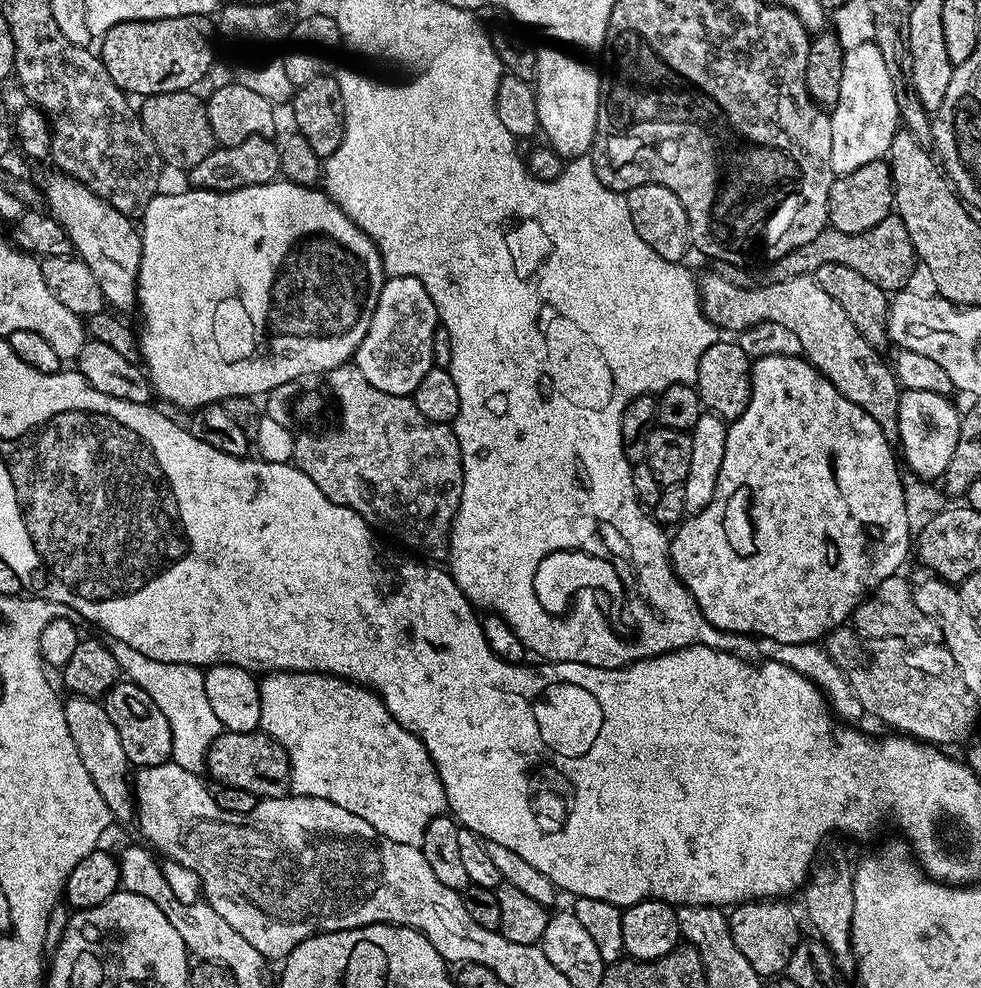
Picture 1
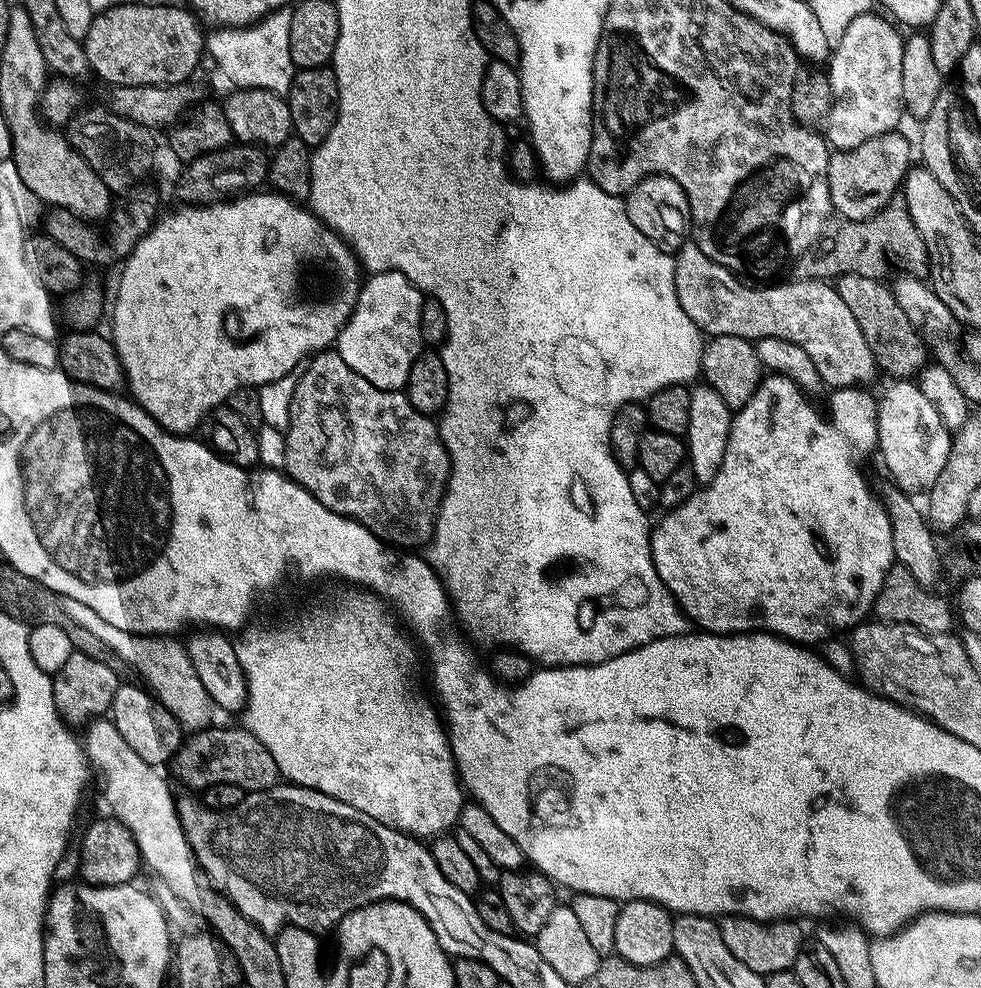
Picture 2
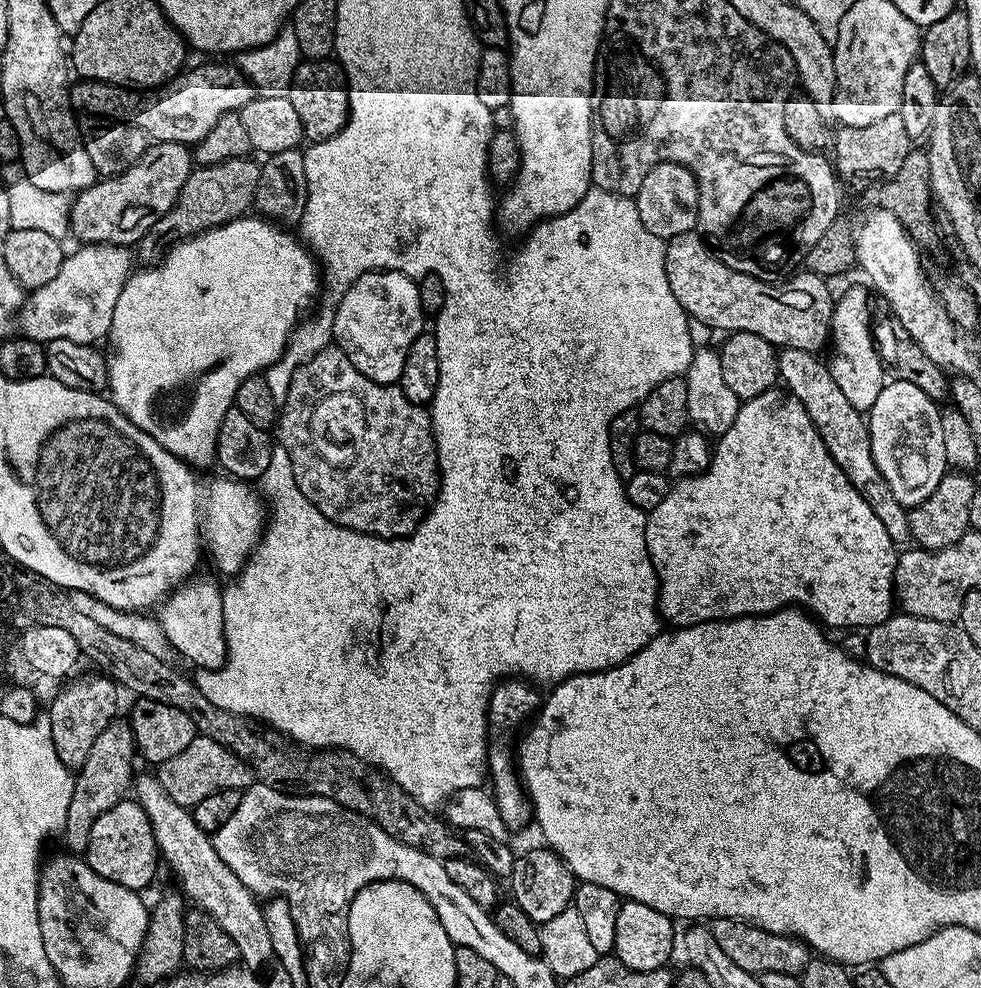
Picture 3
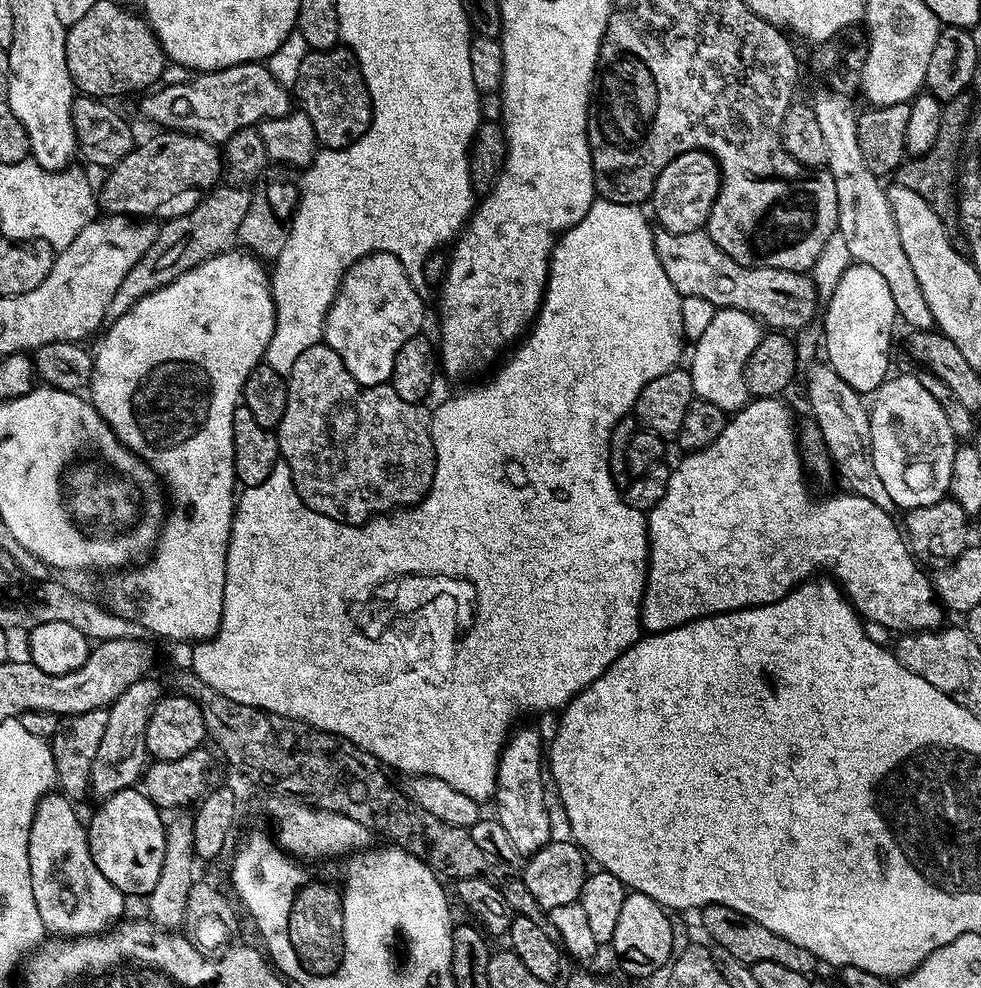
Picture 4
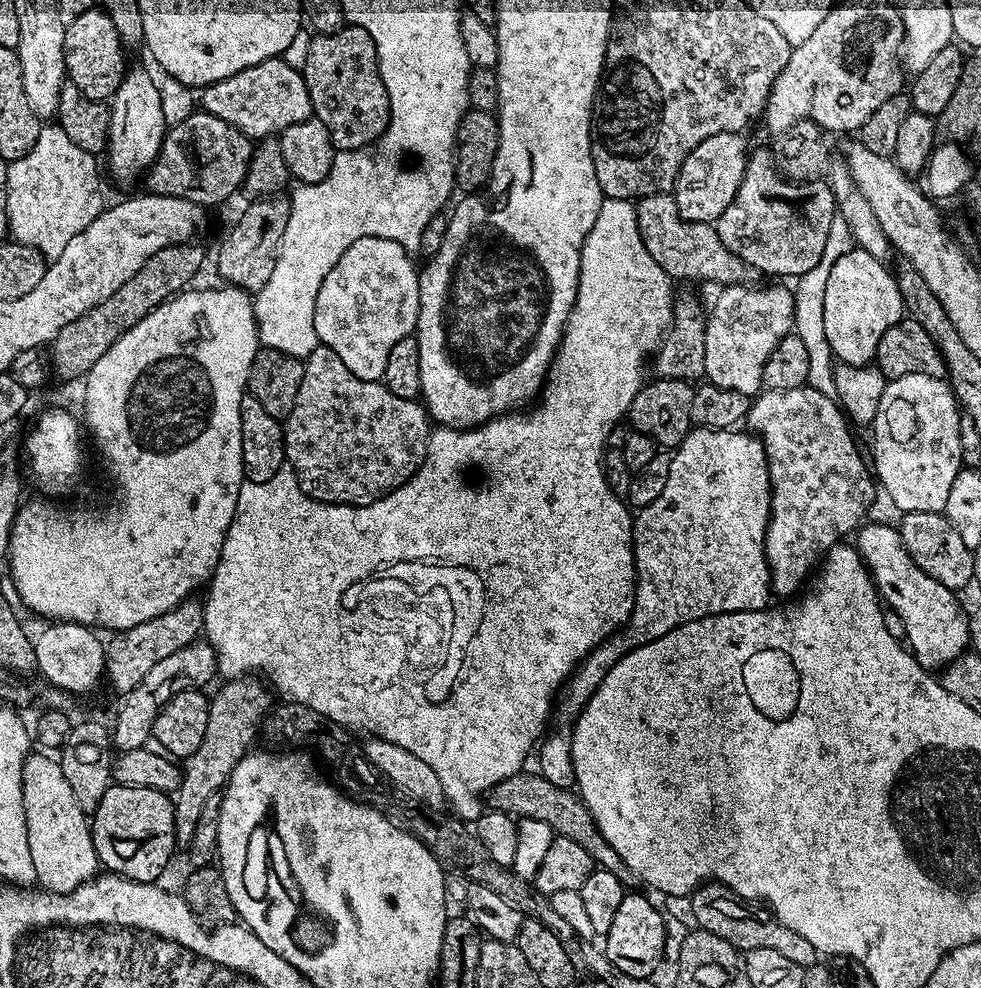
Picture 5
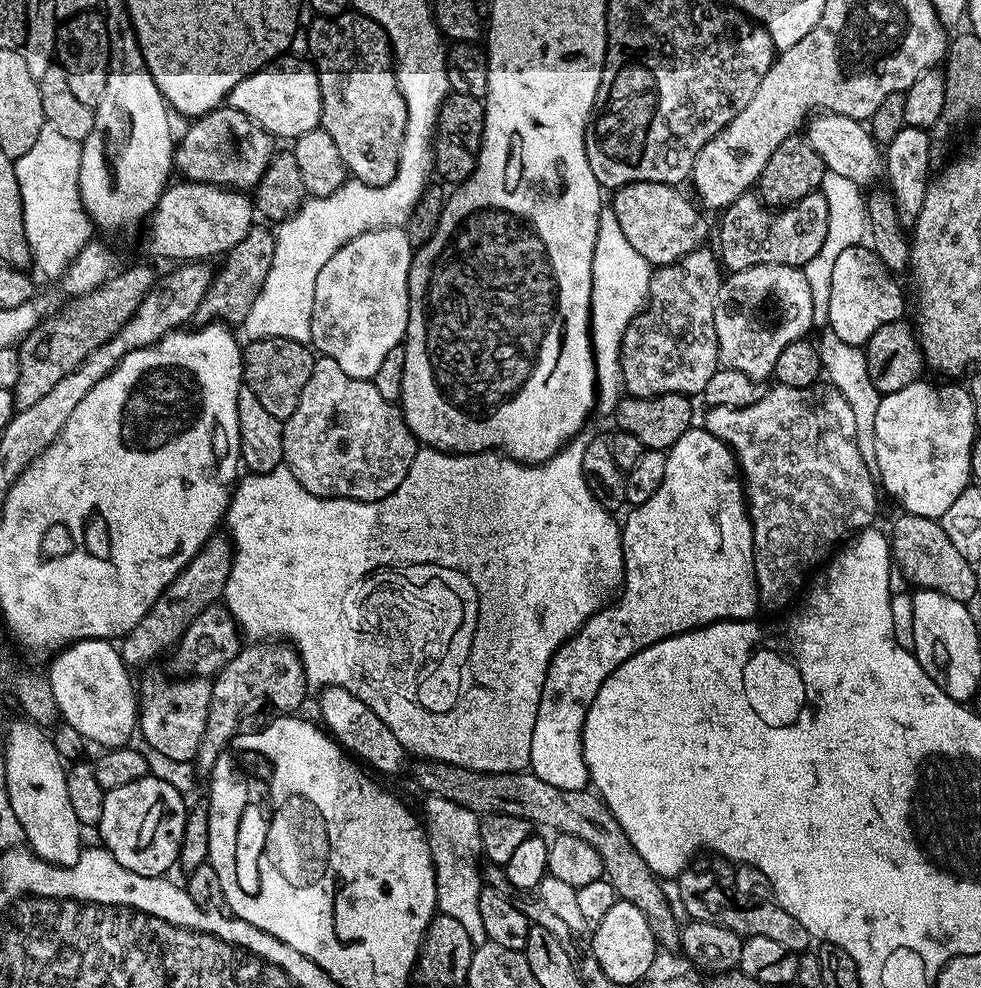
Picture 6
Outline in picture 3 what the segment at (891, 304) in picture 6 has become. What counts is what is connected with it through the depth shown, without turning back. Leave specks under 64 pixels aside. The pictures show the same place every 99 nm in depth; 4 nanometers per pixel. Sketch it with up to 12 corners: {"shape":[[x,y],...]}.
{"shape":[[869,289],[835,301],[834,340],[864,340],[864,360],[834,360],[842,394],[872,411],[886,369],[872,336]]}

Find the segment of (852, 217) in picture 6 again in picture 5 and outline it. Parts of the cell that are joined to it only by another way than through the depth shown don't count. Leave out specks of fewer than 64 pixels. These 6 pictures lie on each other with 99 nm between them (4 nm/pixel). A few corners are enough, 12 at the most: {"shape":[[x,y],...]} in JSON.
{"shape":[[837,214],[822,262],[794,284],[794,335],[806,346],[807,387],[835,397],[826,338],[826,278],[854,247]]}

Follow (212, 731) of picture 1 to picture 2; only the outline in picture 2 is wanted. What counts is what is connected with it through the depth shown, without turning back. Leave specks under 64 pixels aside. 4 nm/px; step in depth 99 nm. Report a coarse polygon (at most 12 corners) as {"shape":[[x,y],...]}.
{"shape":[[65,596],[70,620],[174,714],[181,729],[213,723],[213,702],[187,647],[102,622]]}

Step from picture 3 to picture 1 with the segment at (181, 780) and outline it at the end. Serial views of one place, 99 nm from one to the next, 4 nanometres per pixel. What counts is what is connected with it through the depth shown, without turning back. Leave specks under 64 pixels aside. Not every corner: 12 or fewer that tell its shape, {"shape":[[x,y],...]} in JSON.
{"shape":[[225,732],[207,775],[258,798],[289,795],[290,766],[271,736]]}

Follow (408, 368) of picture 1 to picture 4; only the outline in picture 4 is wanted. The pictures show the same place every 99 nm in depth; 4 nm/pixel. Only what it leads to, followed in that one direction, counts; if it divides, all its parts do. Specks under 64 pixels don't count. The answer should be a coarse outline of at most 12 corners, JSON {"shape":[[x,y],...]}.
{"shape":[[389,252],[340,280],[323,343],[362,386],[389,383],[424,304]]}

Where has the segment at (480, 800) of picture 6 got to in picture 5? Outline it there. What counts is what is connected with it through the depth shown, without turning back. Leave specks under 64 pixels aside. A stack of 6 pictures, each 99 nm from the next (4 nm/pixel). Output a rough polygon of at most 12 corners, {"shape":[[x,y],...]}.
{"shape":[[521,772],[492,787],[491,811],[544,822],[625,882],[632,871],[575,791]]}

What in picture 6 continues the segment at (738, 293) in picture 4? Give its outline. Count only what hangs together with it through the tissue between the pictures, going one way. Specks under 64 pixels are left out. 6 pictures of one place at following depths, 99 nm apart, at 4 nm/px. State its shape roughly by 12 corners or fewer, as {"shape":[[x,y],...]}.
{"shape":[[634,182],[610,206],[650,265],[707,241],[705,213],[670,184]]}

